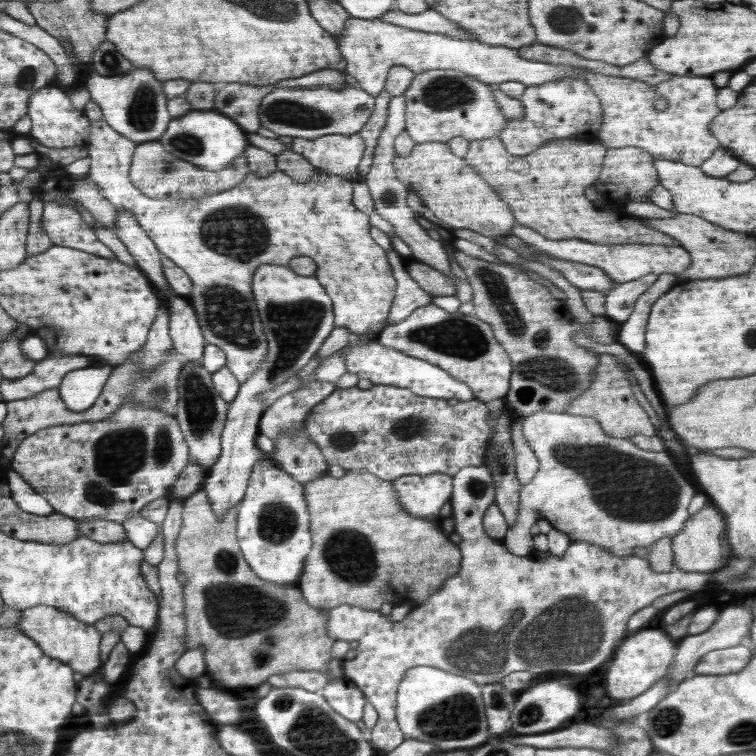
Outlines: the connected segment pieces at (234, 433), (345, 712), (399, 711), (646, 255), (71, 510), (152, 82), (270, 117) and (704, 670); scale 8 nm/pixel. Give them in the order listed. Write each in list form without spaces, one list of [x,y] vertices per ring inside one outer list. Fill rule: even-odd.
[[[262,265],[252,276],[252,293],[268,342],[268,353],[256,371],[240,383],[236,398],[228,403],[221,453],[204,479],[202,490],[216,519],[222,519],[242,501],[256,462],[271,458],[269,453],[256,447],[258,424],[262,414],[268,411],[266,403],[260,401],[260,394],[278,388],[306,366],[335,327],[332,299],[314,275],[296,274],[288,266]]]
[[[352,680],[329,682],[320,690],[328,704],[346,720],[358,722],[362,718],[367,698]]]
[[[433,666],[408,669],[396,694],[396,720],[405,738],[428,742],[440,751],[473,750],[486,743],[488,726],[484,708],[476,682]]]
[[[515,224],[510,230],[510,233],[522,239],[525,244],[530,244],[538,250],[542,250],[552,258],[558,260],[566,260],[578,263],[584,263],[596,268],[602,269],[604,274],[610,276],[614,284],[622,284],[626,281],[633,281],[637,278],[646,276],[650,273],[664,274],[678,274],[688,268],[690,265],[690,255],[682,245],[664,245],[664,244],[614,244],[614,243],[593,243],[582,239],[571,238],[564,240],[548,240],[542,234],[538,234],[536,230],[528,228],[528,226],[520,226]]]
[[[126,398],[110,418],[52,426],[31,434],[18,445],[9,468],[43,496],[56,513],[77,521],[104,520],[122,525],[127,519],[139,516],[144,506],[161,496],[169,496],[171,486],[189,462],[189,448],[176,418],[160,410],[138,406],[132,398]]]
[[[132,66],[126,74],[114,77],[90,72],[85,88],[100,106],[106,123],[136,144],[159,140],[173,118],[168,114],[169,100],[163,94],[162,82],[158,82],[150,70]]]
[[[343,86],[341,90],[332,88],[302,89],[275,88],[262,99],[258,110],[260,126],[281,136],[314,139],[328,134],[356,134],[370,118],[375,108],[375,96],[362,88]]]
[[[736,645],[724,647],[720,650],[712,650],[701,657],[694,666],[696,674],[722,675],[735,673],[744,668],[750,661],[752,652],[748,647]]]

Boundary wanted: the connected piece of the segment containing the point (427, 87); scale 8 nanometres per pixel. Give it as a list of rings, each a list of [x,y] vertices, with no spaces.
[[[437,69],[418,74],[403,94],[406,100],[405,129],[415,144],[447,144],[454,137],[464,137],[469,141],[496,137],[508,123],[492,96],[490,86],[458,70]]]

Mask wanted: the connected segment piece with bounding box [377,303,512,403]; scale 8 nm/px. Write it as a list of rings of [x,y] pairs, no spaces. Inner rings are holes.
[[[434,303],[420,306],[410,316],[396,324],[386,325],[377,339],[380,344],[400,350],[408,356],[425,360],[451,374],[458,382],[464,382],[474,393],[476,399],[486,403],[506,396],[509,390],[512,362],[501,343],[492,334],[492,327],[474,314],[463,314],[460,311],[450,313]]]

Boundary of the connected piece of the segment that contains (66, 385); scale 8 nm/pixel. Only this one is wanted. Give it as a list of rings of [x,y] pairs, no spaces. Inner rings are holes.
[[[113,366],[82,368],[72,370],[63,378],[63,384],[57,389],[60,398],[70,412],[84,412],[88,410],[98,395],[102,392],[103,386],[113,371]]]

